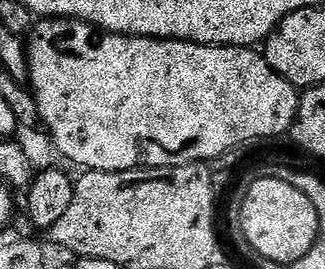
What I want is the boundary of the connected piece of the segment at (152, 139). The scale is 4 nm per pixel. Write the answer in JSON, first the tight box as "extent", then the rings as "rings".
{"extent":[26,18,300,171],"rings":[[[40,18],[26,36],[31,82],[29,90],[37,101],[42,126],[47,126],[55,147],[79,169],[89,171],[133,171],[136,167],[176,167],[186,163],[207,163],[226,151],[242,148],[254,139],[275,139],[292,130],[299,112],[300,92],[267,64],[258,50],[249,47],[207,47],[204,43],[185,43],[182,39],[148,39],[145,35],[119,35],[79,19]]]}

